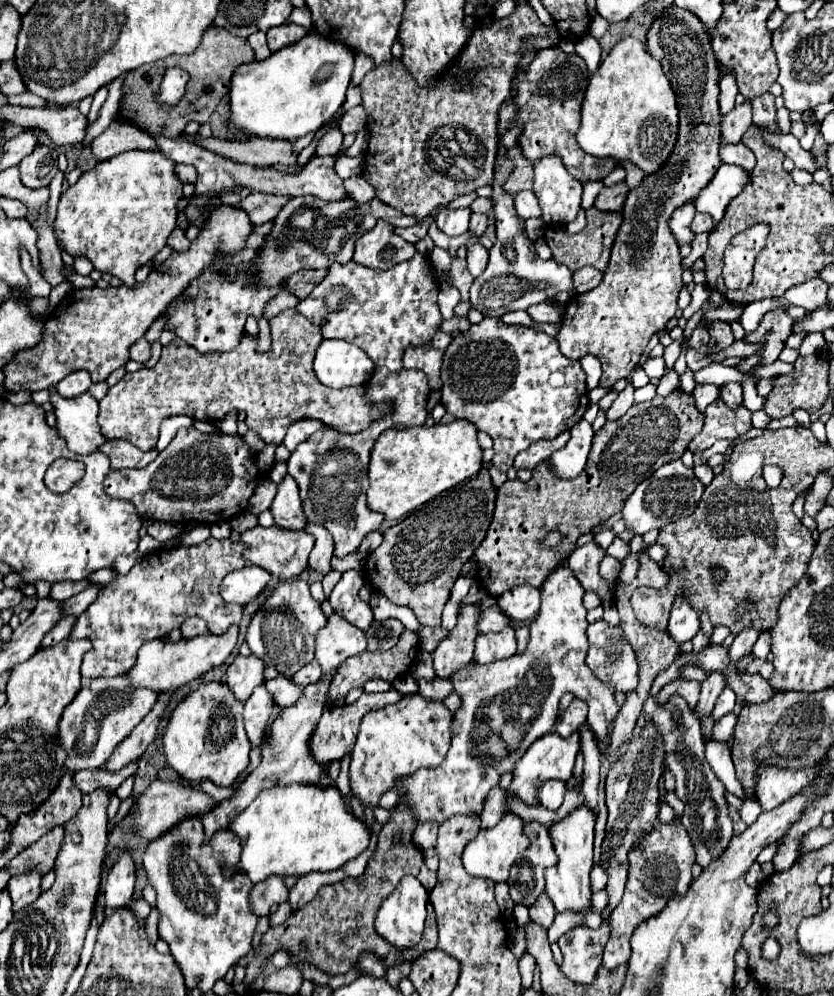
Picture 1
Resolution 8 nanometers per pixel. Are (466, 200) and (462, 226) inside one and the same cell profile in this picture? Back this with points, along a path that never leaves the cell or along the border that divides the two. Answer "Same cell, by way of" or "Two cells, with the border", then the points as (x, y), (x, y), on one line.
Two cells, with the border (434, 219), (435, 216), (438, 213), (440, 213), (440, 209), (442, 209), (442, 207), (448, 207), (449, 209), (460, 209), (460, 207), (470, 207)

